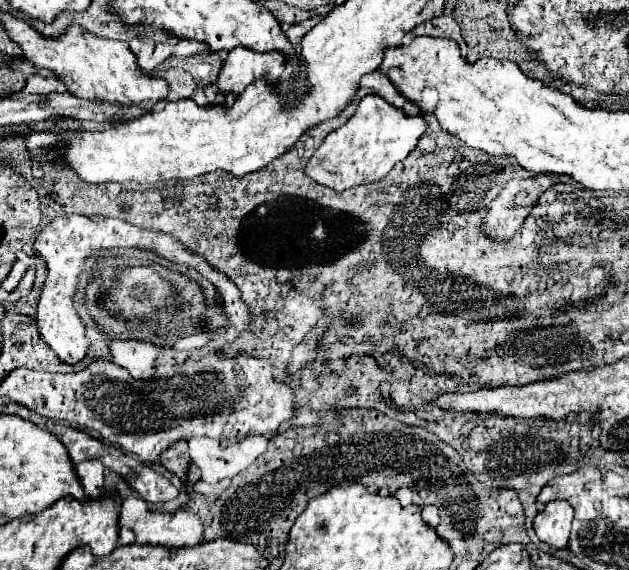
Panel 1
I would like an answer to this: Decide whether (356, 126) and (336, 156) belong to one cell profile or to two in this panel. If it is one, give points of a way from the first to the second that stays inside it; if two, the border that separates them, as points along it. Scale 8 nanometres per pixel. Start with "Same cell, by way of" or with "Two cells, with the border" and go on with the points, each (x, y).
Same cell, by way of (348, 138)

